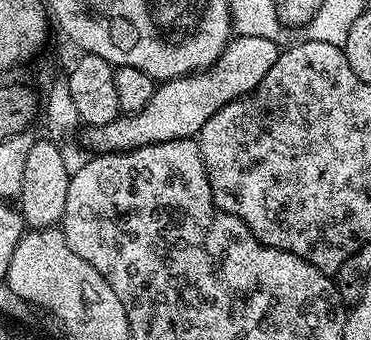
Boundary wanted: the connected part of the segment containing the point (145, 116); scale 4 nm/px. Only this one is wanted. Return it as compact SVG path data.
M258 35L237 36L229 40L222 55L218 55L210 68L159 82L154 95L150 95L150 103L146 103L142 111L121 115L110 123L89 128L87 148L97 154L124 153L154 143L195 138L211 117L222 111L222 107L255 89L266 71L274 67L280 52L281 46L270 39L258 39Z

